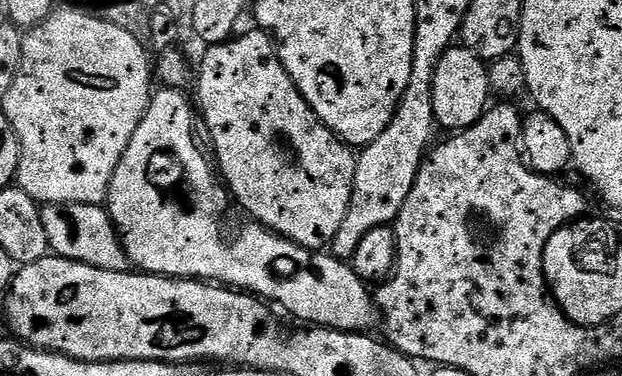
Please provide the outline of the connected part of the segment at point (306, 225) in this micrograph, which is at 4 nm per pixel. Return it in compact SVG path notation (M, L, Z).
M259 28L242 34L207 47L200 62L200 75L194 78L198 114L202 126L212 137L211 153L215 165L235 205L237 202L251 221L259 222L267 230L281 234L302 248L323 251L331 247L334 232L338 232L342 219L346 217L346 208L350 208L357 151L339 138L310 108L281 64L271 34Z

